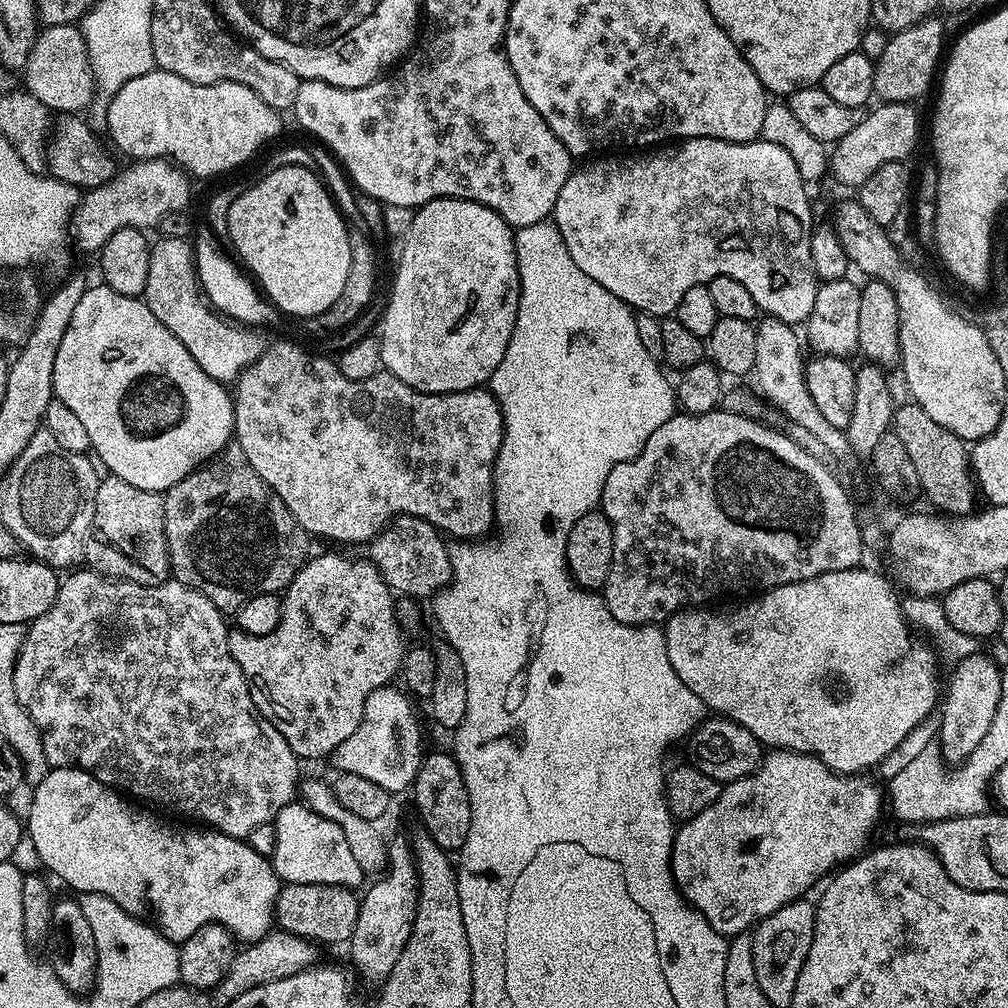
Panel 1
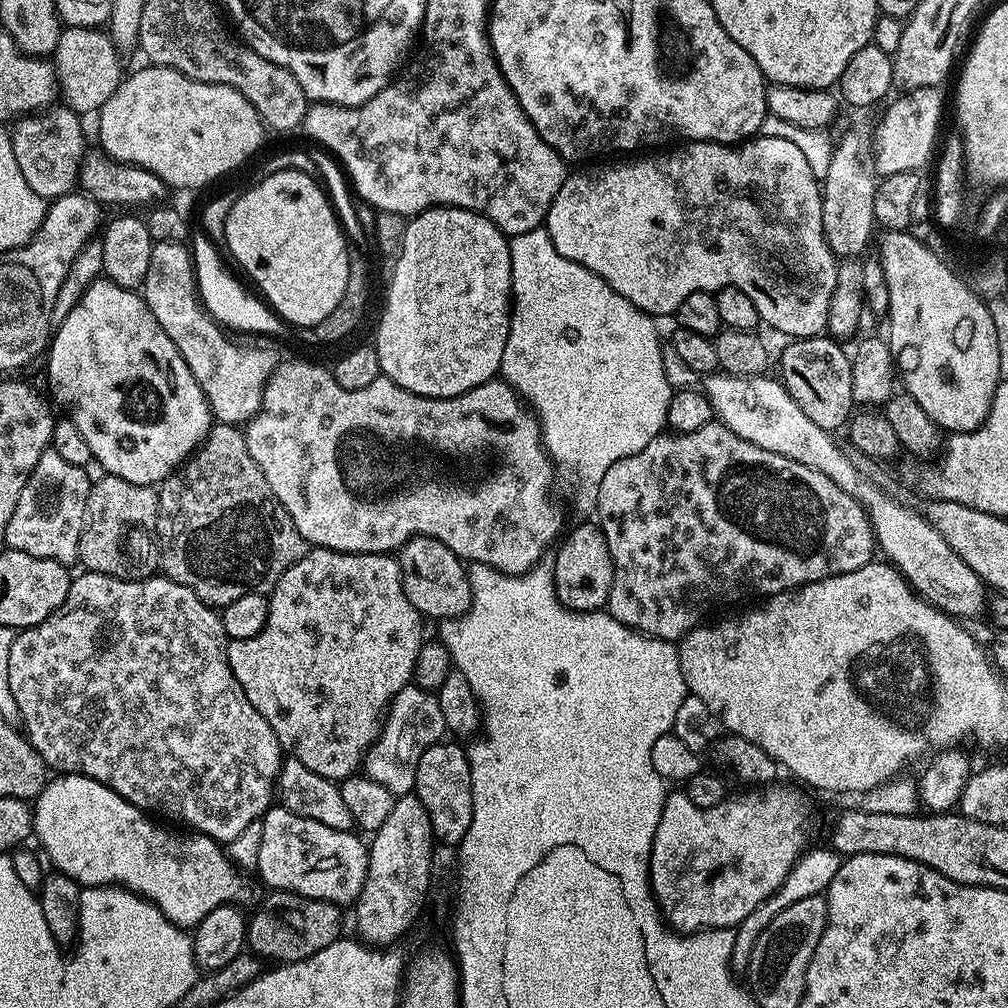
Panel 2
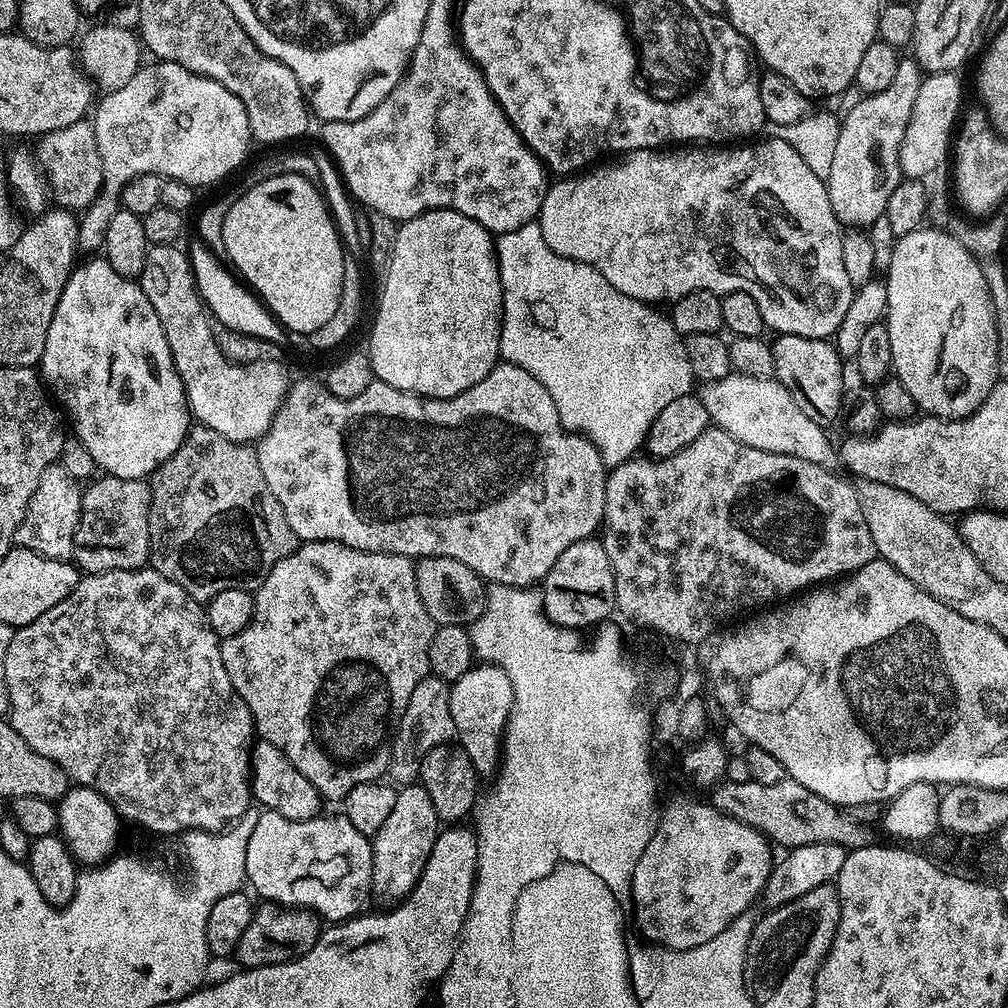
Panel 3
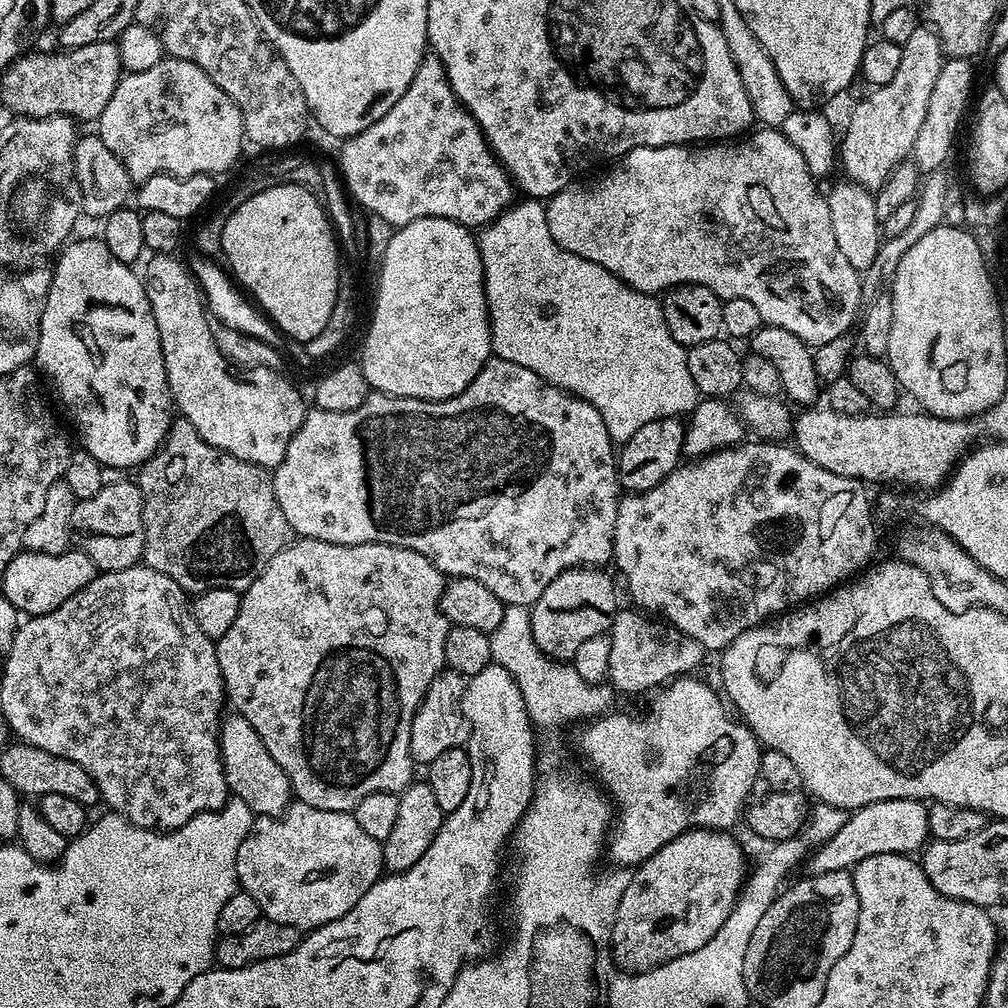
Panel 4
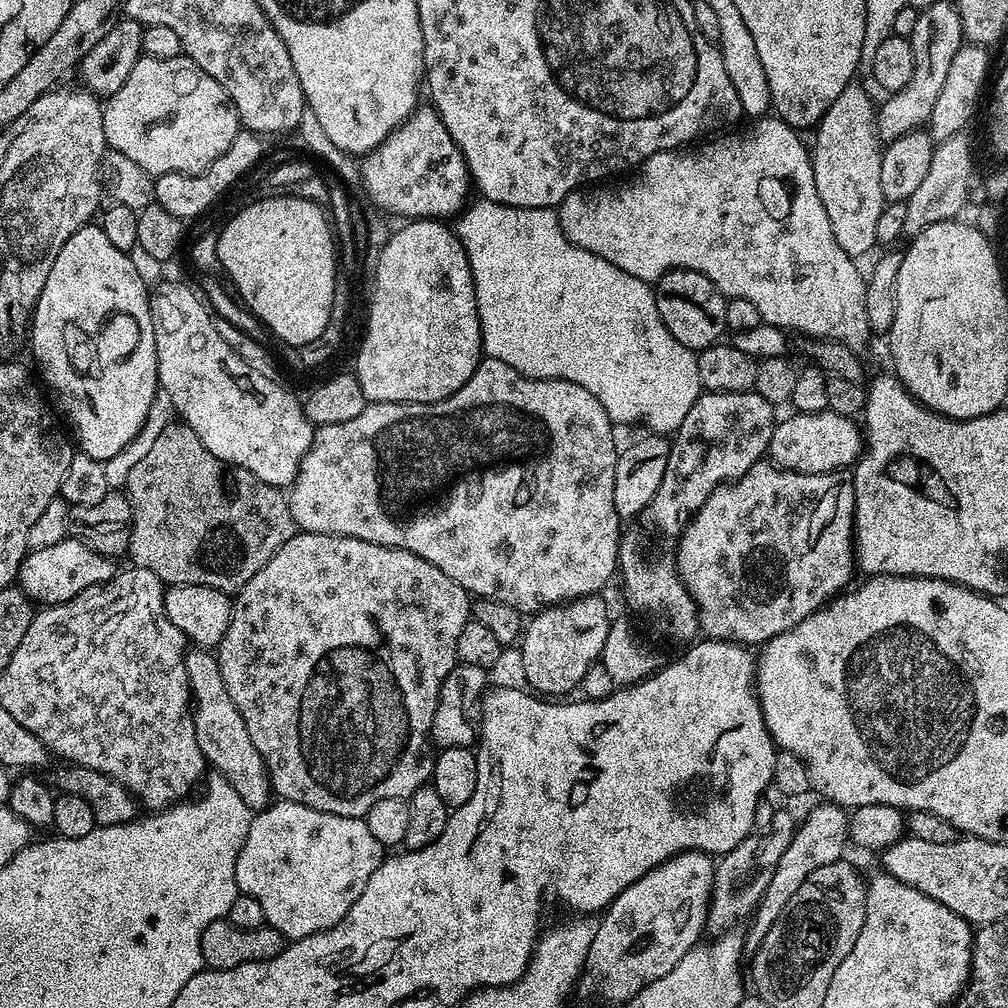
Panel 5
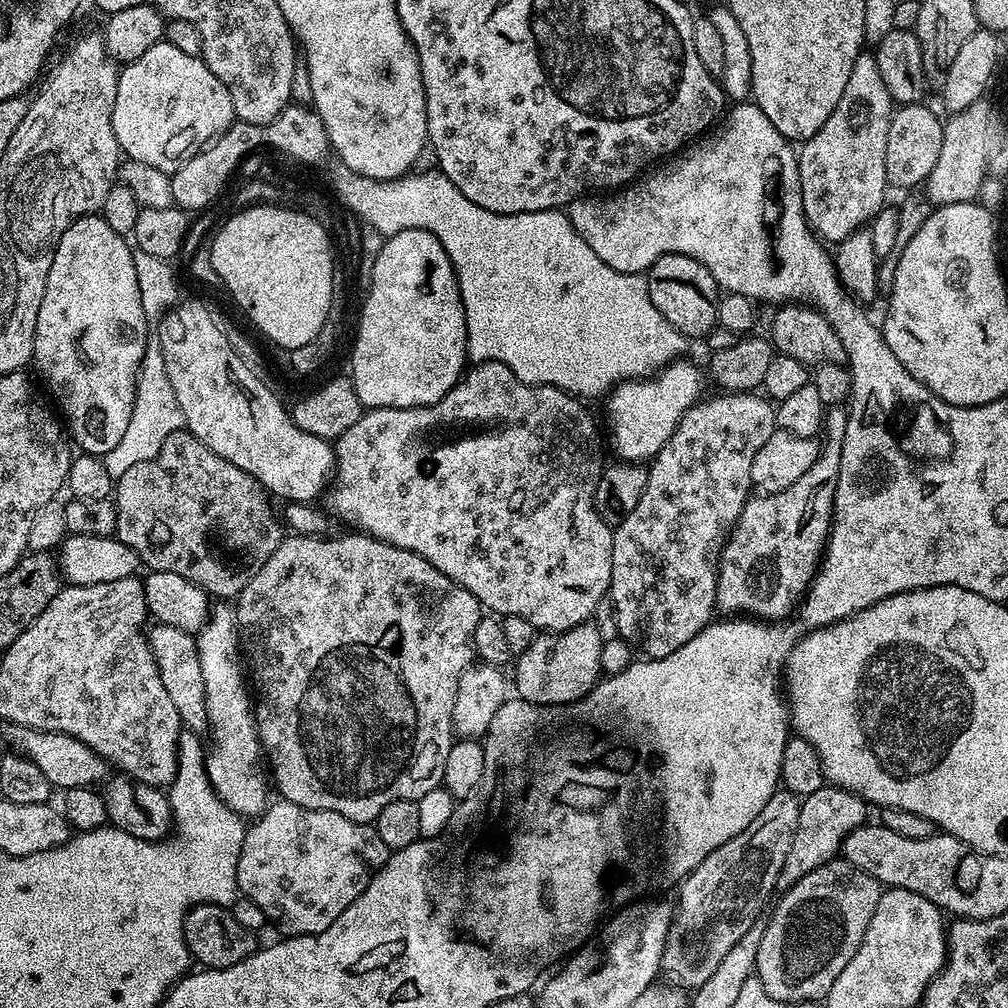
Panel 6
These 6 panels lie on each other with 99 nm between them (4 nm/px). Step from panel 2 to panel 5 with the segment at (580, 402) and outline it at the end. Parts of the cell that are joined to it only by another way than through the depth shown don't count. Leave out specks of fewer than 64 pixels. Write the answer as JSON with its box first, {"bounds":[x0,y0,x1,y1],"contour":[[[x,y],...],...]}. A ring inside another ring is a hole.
{"bounds":[454,198,702,434],"contour":[[[483,198],[477,199],[477,201],[477,204],[469,203],[464,211],[455,217],[454,231],[466,250],[466,258],[470,262],[472,271],[472,281],[476,287],[476,309],[480,319],[480,346],[483,355],[489,360],[506,362],[506,366],[514,366],[523,376],[529,376],[535,380],[565,380],[574,382],[578,386],[586,386],[586,390],[590,390],[590,394],[594,394],[594,398],[598,398],[598,402],[602,402],[613,425],[636,424],[639,420],[644,420],[645,426],[648,427],[645,429],[651,430],[653,433],[674,434],[678,430],[678,426],[682,426],[682,418],[686,418],[686,414],[690,414],[690,406],[694,406],[694,402],[702,395],[702,389],[698,378],[696,352],[682,346],[682,342],[678,342],[678,338],[674,338],[674,334],[670,334],[670,330],[666,330],[666,326],[658,314],[653,285],[647,280],[634,278],[634,274],[626,274],[626,270],[618,270],[618,266],[606,262],[606,258],[598,258],[598,254],[594,254],[590,250],[582,250],[582,246],[573,244],[565,246],[559,231],[553,230],[547,236],[544,233],[545,209],[515,208]],[[516,300],[520,300],[520,308],[524,308],[524,304],[528,304],[528,308],[532,308],[532,304],[548,304],[548,308],[544,308],[544,320],[516,320]],[[488,312],[492,312],[492,316],[504,316],[504,320],[488,320]]]}

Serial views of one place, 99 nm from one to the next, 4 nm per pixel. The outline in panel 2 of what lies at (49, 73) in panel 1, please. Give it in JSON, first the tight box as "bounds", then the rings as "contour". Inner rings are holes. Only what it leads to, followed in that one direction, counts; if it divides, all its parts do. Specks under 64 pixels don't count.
{"bounds":[54,27,120,114],"contour":[[[65,27],[58,38],[54,53],[54,67],[59,95],[63,103],[77,114],[99,113],[104,103],[120,85],[120,56],[115,42],[107,31],[97,28]]]}

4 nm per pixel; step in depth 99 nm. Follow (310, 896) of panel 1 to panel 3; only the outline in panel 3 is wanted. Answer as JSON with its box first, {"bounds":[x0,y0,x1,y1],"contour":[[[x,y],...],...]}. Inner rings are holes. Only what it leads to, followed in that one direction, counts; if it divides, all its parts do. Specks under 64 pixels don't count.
{"bounds":[234,902,322,968],"contour":[[[264,902],[253,911],[250,926],[246,926],[246,934],[242,934],[234,956],[241,960],[244,968],[261,968],[267,964],[295,960],[303,952],[311,950],[321,931],[322,921],[316,913],[306,908],[285,908]]]}

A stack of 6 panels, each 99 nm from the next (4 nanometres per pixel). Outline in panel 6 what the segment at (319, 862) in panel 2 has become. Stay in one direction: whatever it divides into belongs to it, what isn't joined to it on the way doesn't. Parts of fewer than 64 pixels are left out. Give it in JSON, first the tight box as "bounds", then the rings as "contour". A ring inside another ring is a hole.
{"bounds":[238,798,390,937],"contour":[[[283,798],[268,807],[247,825],[238,860],[238,886],[243,899],[262,910],[265,921],[277,924],[285,937],[317,936],[340,917],[342,910],[366,890],[366,886],[388,860],[390,850],[378,838],[372,824],[359,824],[337,812],[294,806]]]}

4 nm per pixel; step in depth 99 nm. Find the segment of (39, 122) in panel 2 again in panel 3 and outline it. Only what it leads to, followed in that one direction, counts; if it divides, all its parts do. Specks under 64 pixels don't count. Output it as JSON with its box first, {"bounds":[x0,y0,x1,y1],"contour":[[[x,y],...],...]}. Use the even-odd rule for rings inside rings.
{"bounds":[34,118,104,210],"contour":[[[85,118],[74,122],[74,126],[62,126],[62,130],[48,132],[39,137],[37,148],[34,148],[36,163],[40,165],[40,171],[44,173],[44,178],[48,182],[50,196],[56,200],[61,209],[83,210],[91,206],[98,195],[104,179],[102,178],[102,158],[98,158],[98,142],[94,138],[92,120]]]}

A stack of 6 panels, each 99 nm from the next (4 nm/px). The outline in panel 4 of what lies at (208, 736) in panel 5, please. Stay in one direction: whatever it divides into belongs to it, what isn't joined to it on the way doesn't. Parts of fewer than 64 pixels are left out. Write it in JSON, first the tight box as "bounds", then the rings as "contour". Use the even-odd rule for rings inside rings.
{"bounds":[220,714,294,816],"contour":[[[235,714],[228,715],[220,725],[220,757],[229,793],[246,802],[256,816],[282,816],[294,800],[290,778],[286,778],[282,766],[270,758],[270,750],[262,746],[262,738],[258,738],[250,722]]]}

